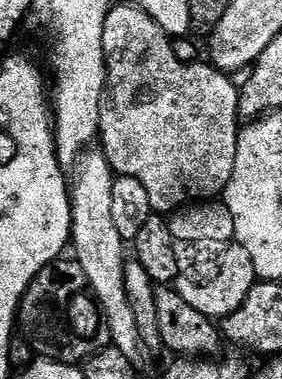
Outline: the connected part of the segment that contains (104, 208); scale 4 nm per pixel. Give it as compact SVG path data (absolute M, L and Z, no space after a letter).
M90 148L80 155L74 167L76 176L72 178L70 197L72 199L72 237L71 243L75 261L86 272L86 280L106 316L106 324L110 328L111 345L118 348L126 356L126 360L143 363L145 347L140 341L138 324L134 321L134 308L130 308L130 296L126 296L126 280L124 279L124 263L126 261L126 244L121 240L114 226L111 215L111 193L116 175L106 160L103 151Z

